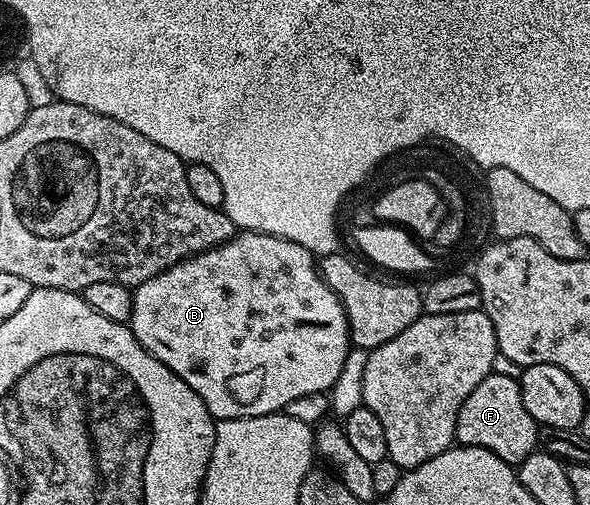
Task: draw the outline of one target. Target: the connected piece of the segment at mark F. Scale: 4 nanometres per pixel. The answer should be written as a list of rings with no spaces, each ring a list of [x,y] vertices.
[[[489,374],[476,388],[472,388],[472,396],[464,400],[464,408],[460,408],[460,416],[456,420],[456,432],[454,433],[457,445],[460,446],[479,446],[496,456],[500,460],[511,464],[523,462],[530,454],[535,453],[537,444],[540,442],[540,427],[537,422],[528,416],[528,408],[524,408],[522,393],[518,387],[519,379],[512,376]]]

